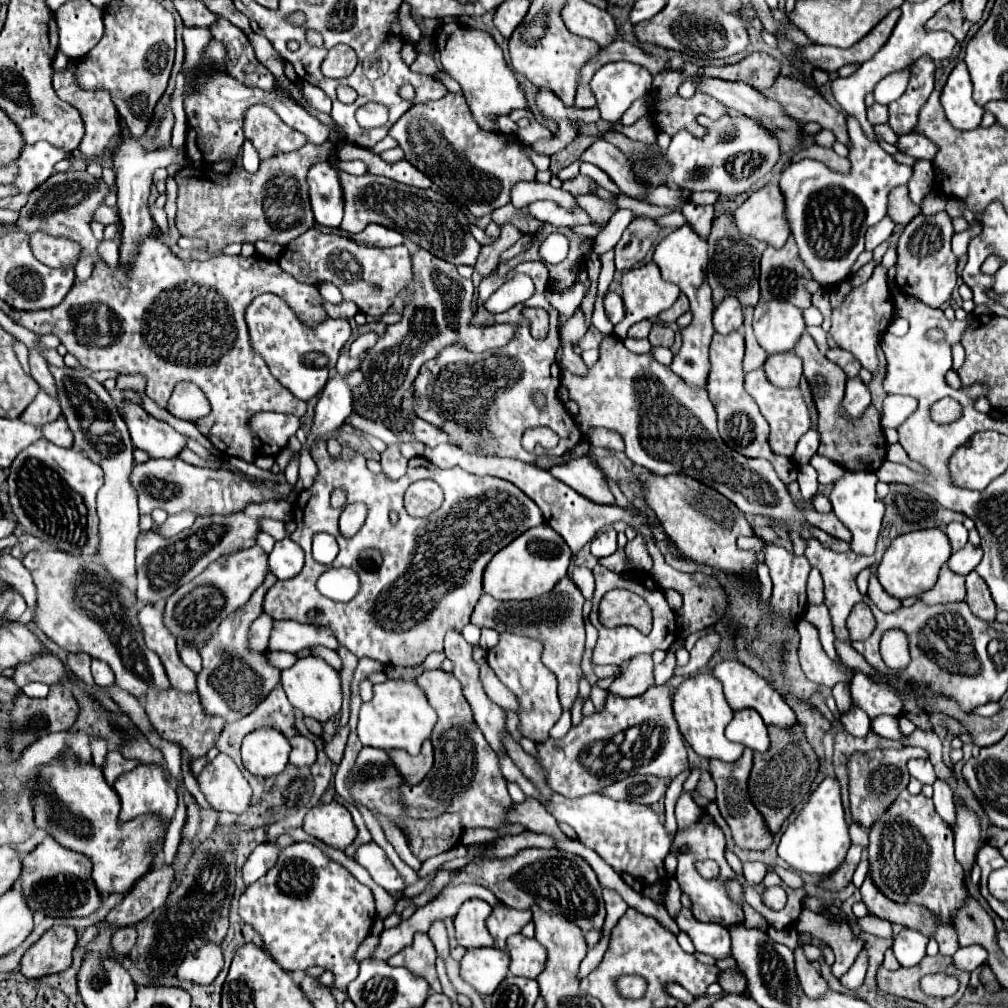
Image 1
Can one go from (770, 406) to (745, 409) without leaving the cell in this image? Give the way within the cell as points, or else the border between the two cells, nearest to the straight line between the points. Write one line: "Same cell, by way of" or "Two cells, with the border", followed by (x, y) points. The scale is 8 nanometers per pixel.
Two cells, with the border (746, 373), (744, 387), (749, 396), (755, 400), (756, 405), (759, 405), (761, 414), (763, 414), (770, 426), (770, 436), (768, 437), (770, 446)

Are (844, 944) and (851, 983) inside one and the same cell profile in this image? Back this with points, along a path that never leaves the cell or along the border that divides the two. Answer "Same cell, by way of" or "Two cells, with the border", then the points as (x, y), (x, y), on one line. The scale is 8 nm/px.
Two cells, with the border (839, 979), (843, 975), (847, 974), (847, 972), (850, 970), (850, 967), (855, 963), (855, 960), (859, 957), (859, 954), (863, 950)

